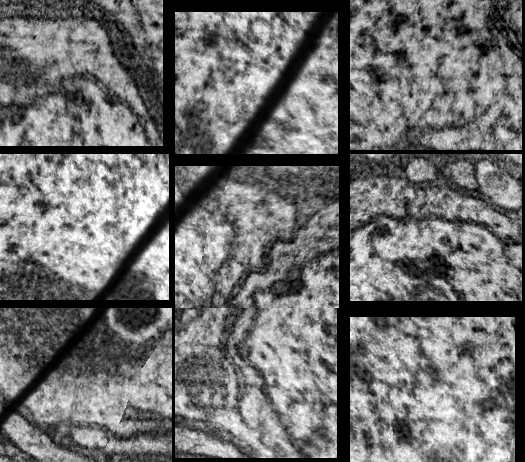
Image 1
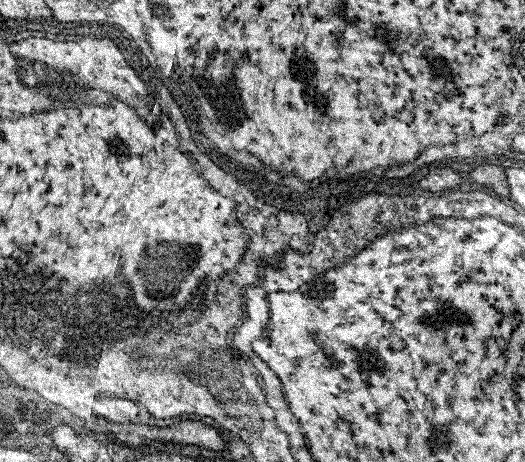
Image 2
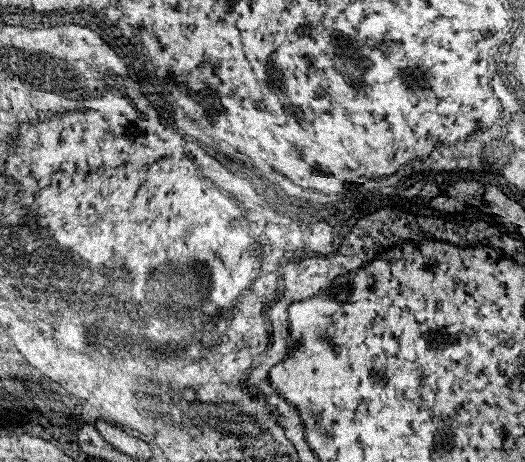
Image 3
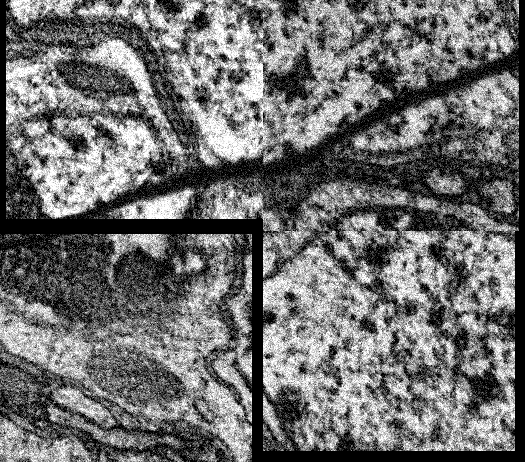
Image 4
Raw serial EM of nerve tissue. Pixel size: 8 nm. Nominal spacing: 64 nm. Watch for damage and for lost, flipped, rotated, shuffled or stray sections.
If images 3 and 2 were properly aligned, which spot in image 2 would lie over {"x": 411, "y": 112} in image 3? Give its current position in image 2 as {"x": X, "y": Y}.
{"x": 437, "y": 101}

